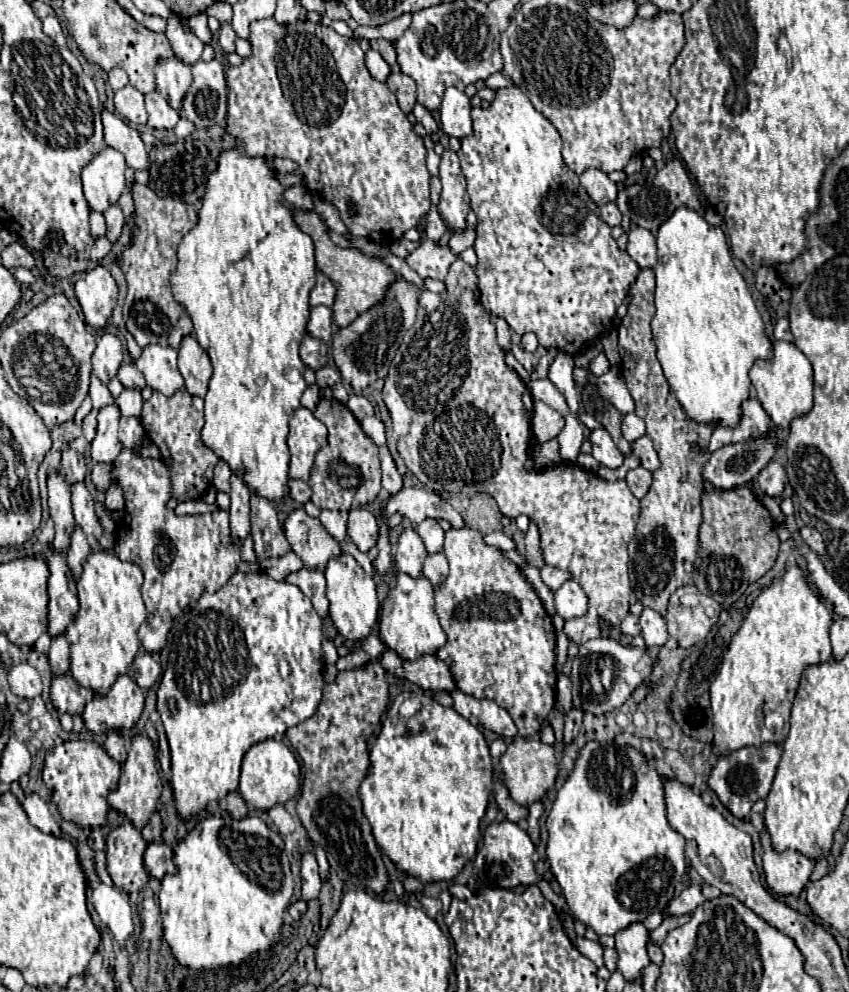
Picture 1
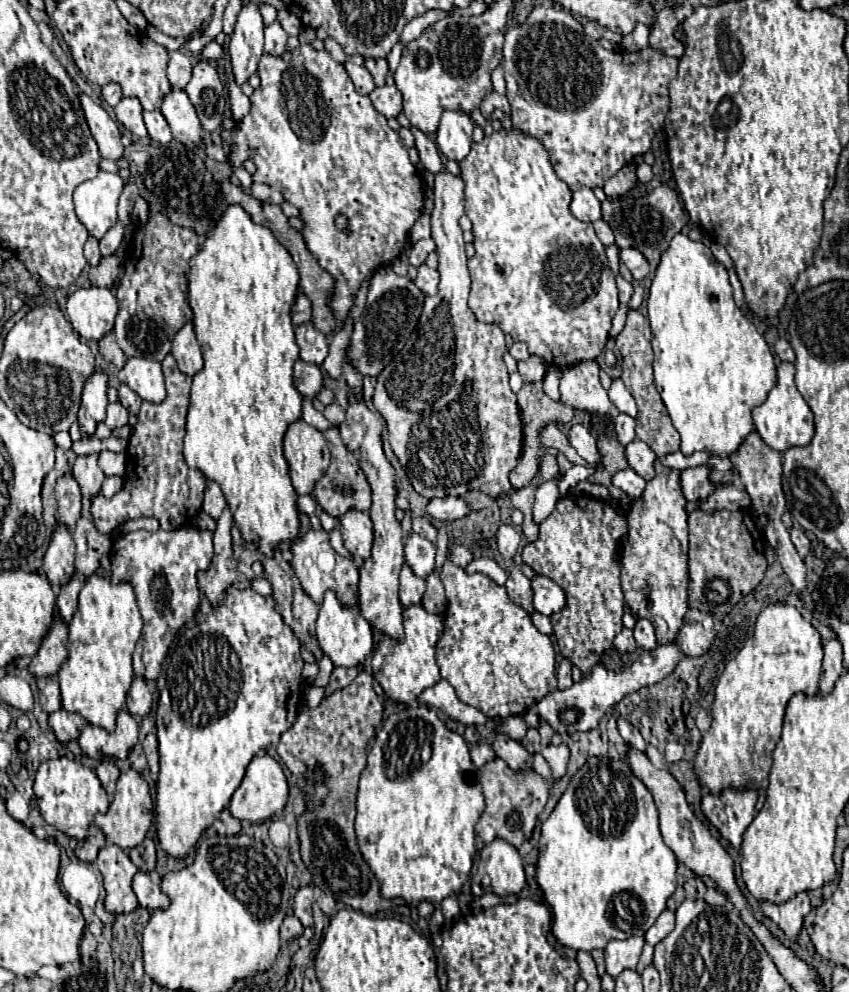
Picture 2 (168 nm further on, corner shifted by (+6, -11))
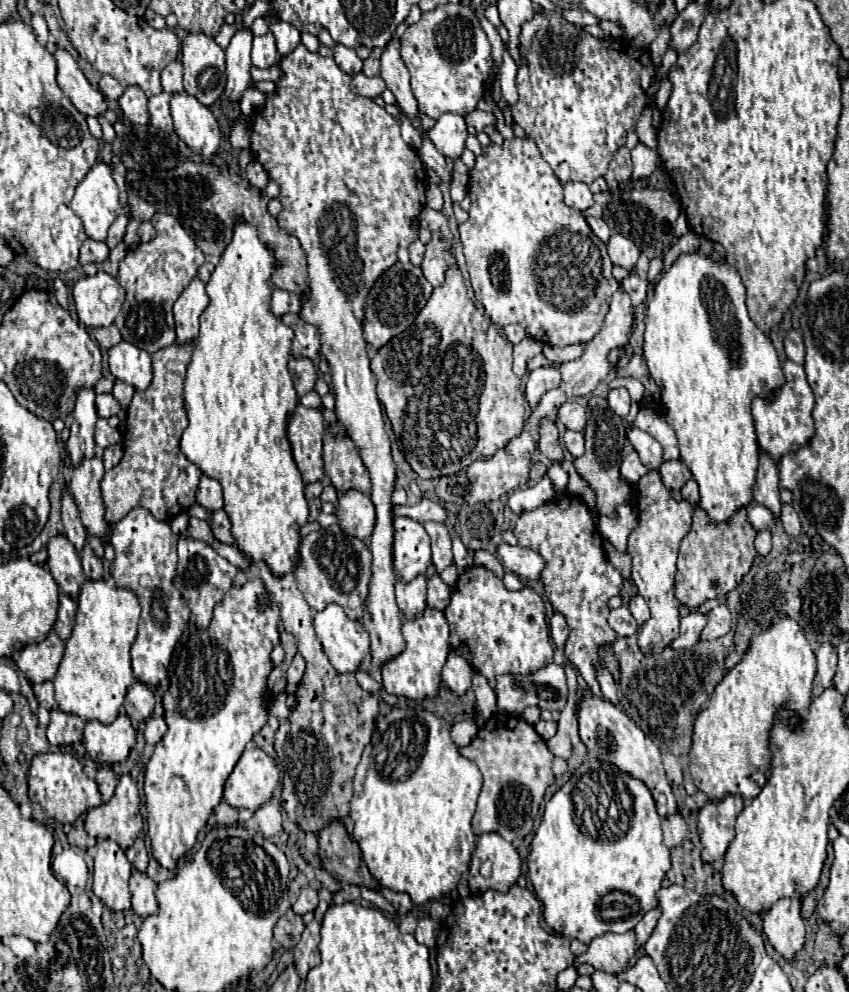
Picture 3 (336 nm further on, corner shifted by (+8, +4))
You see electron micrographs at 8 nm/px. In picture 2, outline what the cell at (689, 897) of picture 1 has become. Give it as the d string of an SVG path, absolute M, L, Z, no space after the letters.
M664 911L660 917L658 917L658 921L646 931L646 935L644 935L644 939L646 939L646 943L650 943L650 945L656 945L658 941L662 941L670 931L674 929L674 913L672 911Z

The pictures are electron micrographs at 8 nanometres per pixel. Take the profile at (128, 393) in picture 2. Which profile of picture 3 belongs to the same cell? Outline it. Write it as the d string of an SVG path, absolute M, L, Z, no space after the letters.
M116 380L116 384L114 384L114 398L120 402L120 406L122 406L122 410L126 410L128 408L128 404L130 404L130 400L132 400L132 396L134 396L134 388L130 386L130 384L126 384L126 382L122 382L122 380Z

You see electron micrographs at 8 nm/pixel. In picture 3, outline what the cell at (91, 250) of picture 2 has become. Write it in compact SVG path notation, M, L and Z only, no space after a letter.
M86 238L82 242L82 248L80 248L80 264L88 264L88 262L104 262L108 258L108 246L104 242L98 242L98 240L92 240L92 238Z

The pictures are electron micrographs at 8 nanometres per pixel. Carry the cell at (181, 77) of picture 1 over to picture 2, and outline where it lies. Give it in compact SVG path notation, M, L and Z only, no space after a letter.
M172 89L160 107L162 115L166 117L168 125L172 127L174 139L186 147L202 147L204 143L204 129L184 91Z

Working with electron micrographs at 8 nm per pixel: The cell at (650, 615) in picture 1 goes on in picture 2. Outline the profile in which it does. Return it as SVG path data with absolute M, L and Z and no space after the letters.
M638 619L636 625L634 625L634 639L642 649L646 649L646 651L654 649L656 647L654 625L648 619Z

